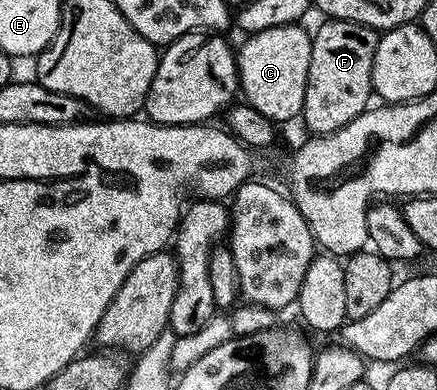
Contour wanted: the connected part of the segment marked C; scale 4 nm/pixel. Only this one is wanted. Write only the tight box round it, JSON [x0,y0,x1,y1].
[235,23,313,122]

